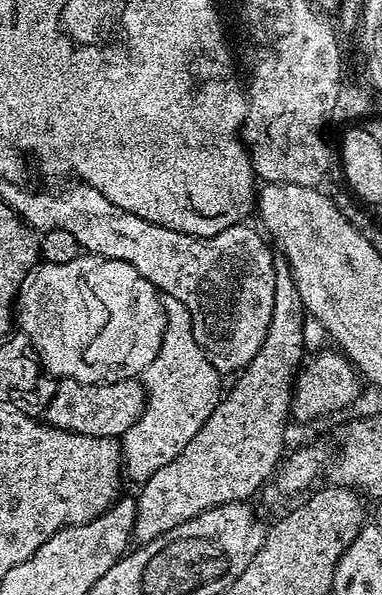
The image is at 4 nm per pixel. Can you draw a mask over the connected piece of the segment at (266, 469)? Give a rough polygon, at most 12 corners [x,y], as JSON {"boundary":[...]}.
{"boundary":[[277,263],[258,354],[141,485],[140,546],[247,501],[284,453],[306,309]]}

